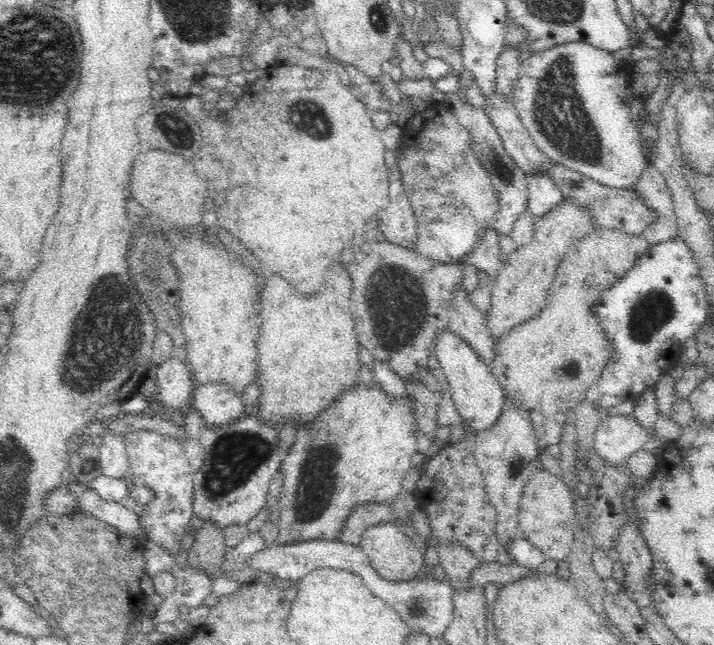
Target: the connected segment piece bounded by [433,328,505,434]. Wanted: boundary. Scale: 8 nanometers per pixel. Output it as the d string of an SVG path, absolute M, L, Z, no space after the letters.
M449 328L438 332L433 353L446 375L454 405L470 429L477 434L495 426L505 406L504 389L491 371L490 364L480 360L467 342L456 336Z

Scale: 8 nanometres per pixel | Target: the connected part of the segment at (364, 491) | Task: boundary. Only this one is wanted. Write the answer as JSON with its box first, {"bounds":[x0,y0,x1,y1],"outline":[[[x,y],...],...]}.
{"bounds":[275,382,418,545],"outline":[[[376,382],[374,386],[364,386],[361,383],[360,386],[356,386],[354,390],[346,392],[346,396],[340,396],[340,400],[336,404],[332,404],[332,408],[326,408],[318,420],[310,425],[303,425],[300,428],[296,428],[296,442],[288,450],[288,454],[282,458],[282,466],[280,472],[283,472],[284,486],[282,486],[282,492],[279,501],[275,504],[279,511],[279,522],[277,524],[280,529],[279,536],[275,542],[278,545],[286,545],[291,543],[307,542],[312,540],[322,541],[337,541],[346,524],[346,518],[350,516],[352,510],[356,506],[364,503],[392,503],[398,498],[402,492],[402,480],[408,473],[408,470],[413,468],[412,456],[417,454],[418,439],[416,439],[416,432],[418,432],[417,421],[414,419],[412,413],[412,400],[409,397],[394,398],[388,396],[380,389],[380,385]]]}

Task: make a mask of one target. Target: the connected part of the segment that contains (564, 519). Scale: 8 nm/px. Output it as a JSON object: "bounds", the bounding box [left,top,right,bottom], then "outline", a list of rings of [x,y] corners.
{"bounds":[518,470,576,563],"outline":[[[538,470],[524,486],[518,506],[519,531],[534,546],[538,547],[548,559],[564,563],[575,542],[572,522],[576,512],[573,497],[562,477],[556,477],[546,470]]]}

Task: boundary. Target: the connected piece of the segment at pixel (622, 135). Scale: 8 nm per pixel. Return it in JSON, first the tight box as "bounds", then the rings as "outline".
{"bounds":[512,42,650,189],"outline":[[[569,42],[564,44],[559,44],[549,50],[533,53],[528,60],[521,64],[521,68],[519,69],[518,74],[518,84],[516,84],[516,90],[512,92],[512,102],[515,104],[517,108],[518,116],[526,129],[528,129],[528,133],[540,151],[544,152],[544,154],[548,155],[548,158],[553,163],[562,164],[576,172],[580,172],[592,180],[596,180],[597,183],[603,184],[607,187],[612,188],[620,188],[620,189],[634,189],[634,186],[638,180],[640,180],[640,176],[642,176],[642,172],[646,170],[647,166],[650,162],[650,156],[646,151],[646,147],[643,143],[643,139],[641,136],[641,132],[636,128],[636,122],[634,121],[634,117],[632,114],[637,110],[637,105],[634,104],[636,101],[636,96],[633,94],[630,85],[626,83],[626,72],[622,70],[622,66],[619,64],[620,62],[614,58],[607,51],[601,50],[600,48],[595,48],[591,44],[585,42]]]}

